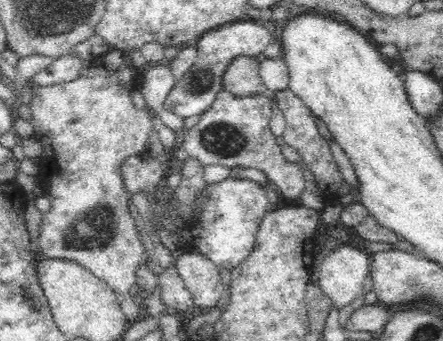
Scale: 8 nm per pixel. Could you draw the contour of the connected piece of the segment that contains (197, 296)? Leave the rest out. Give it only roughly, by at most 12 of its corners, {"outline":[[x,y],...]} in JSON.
{"outline":[[198,252],[175,265],[195,307],[220,306],[219,267]]}

